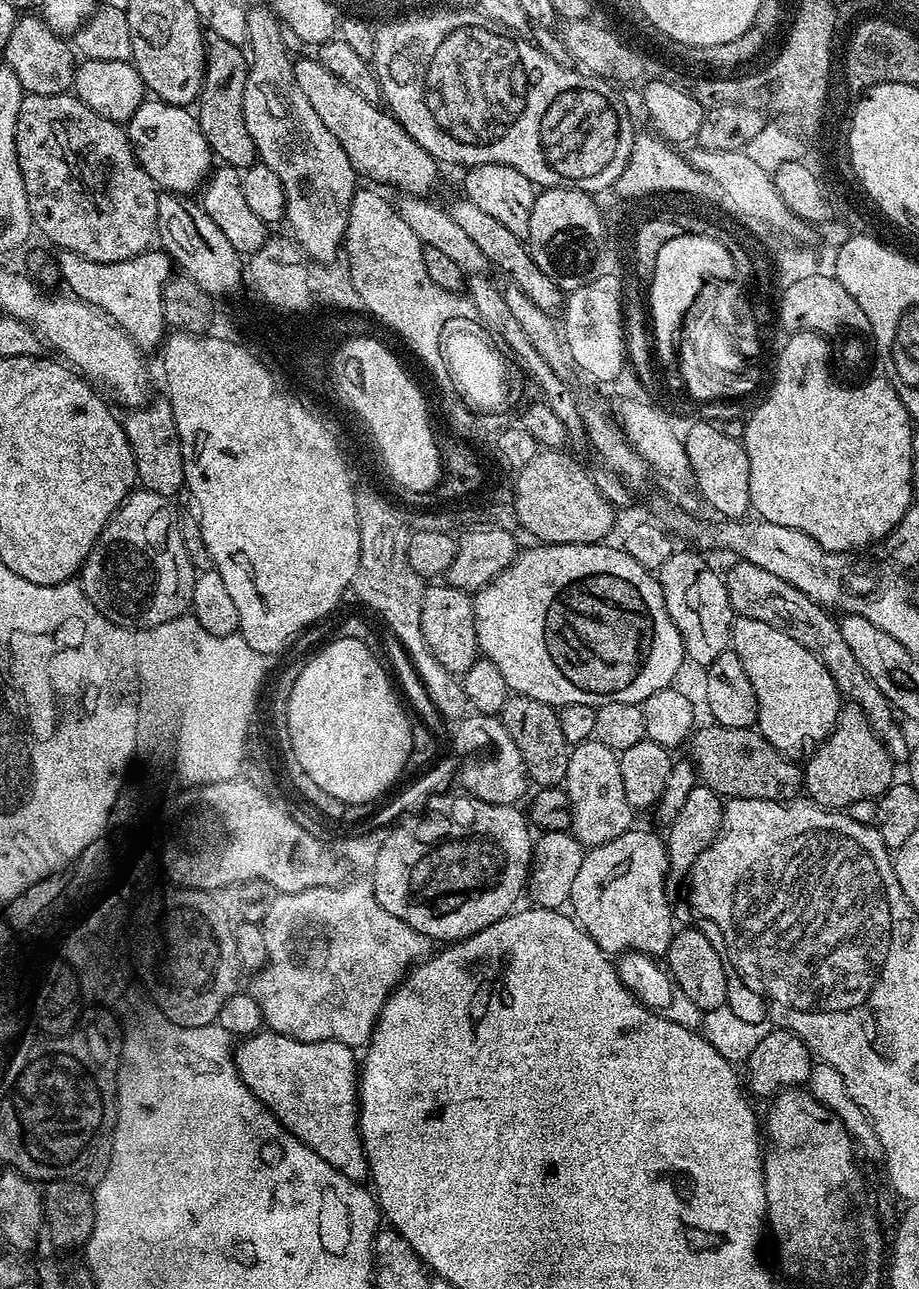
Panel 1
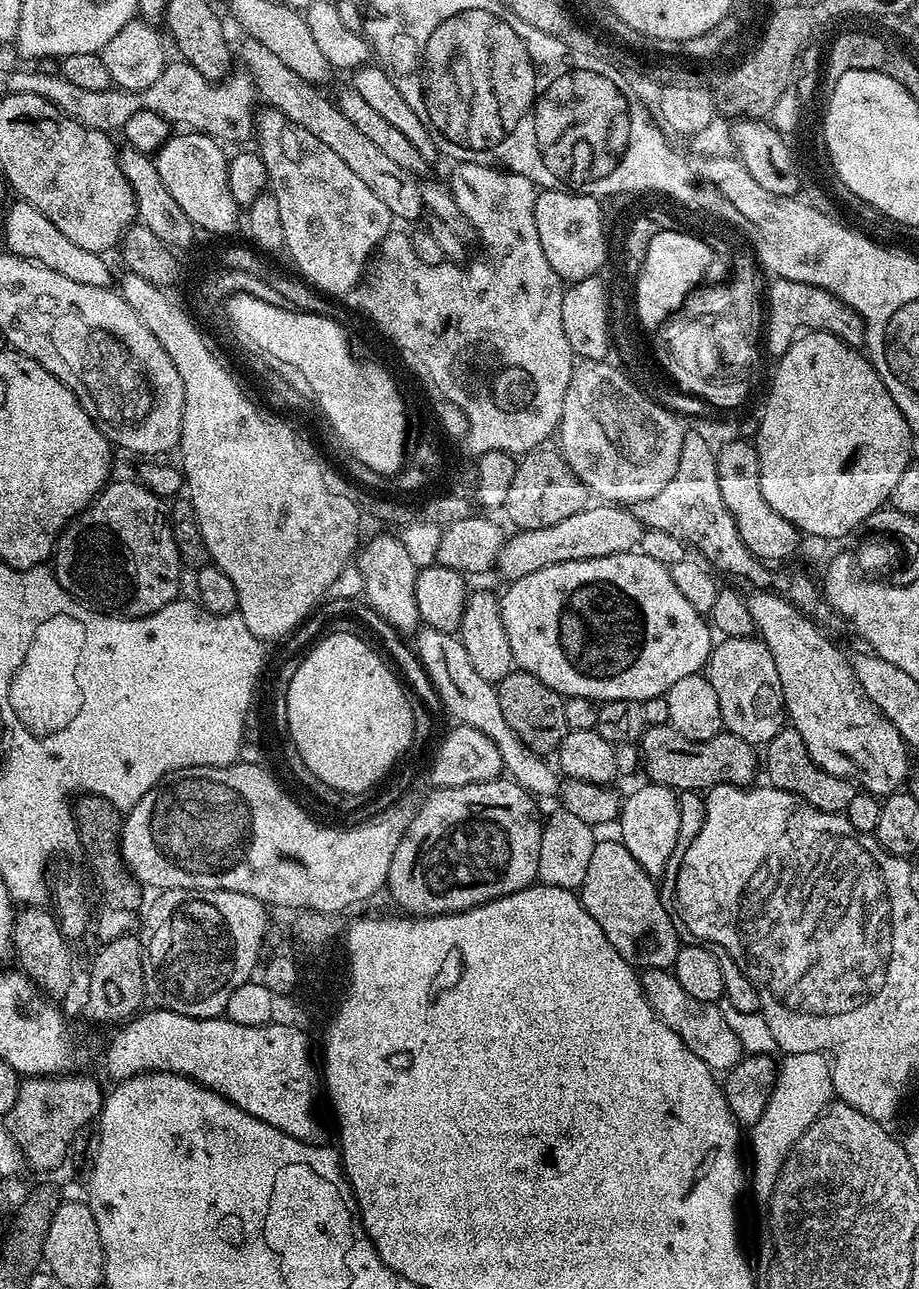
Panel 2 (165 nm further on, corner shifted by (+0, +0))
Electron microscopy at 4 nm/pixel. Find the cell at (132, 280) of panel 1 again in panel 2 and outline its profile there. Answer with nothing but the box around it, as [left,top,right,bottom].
[3,199,109,287]

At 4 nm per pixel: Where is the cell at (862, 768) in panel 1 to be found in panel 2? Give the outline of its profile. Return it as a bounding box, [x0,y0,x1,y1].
[762,726,857,813]

